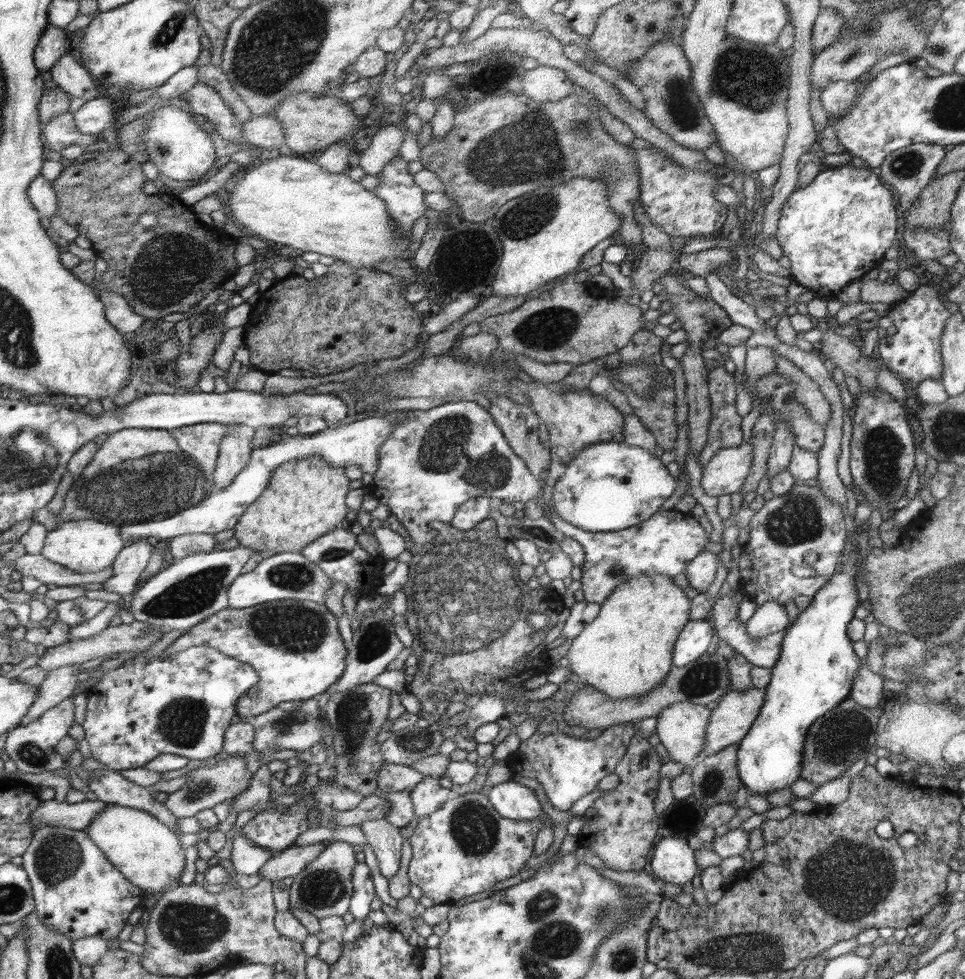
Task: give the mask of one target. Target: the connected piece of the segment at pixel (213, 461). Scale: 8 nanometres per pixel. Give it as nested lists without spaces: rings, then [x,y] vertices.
[[[205,423],[204,425],[174,429],[170,431],[170,434],[179,443],[180,450],[187,452],[204,468],[204,474],[207,475],[209,484],[209,490],[204,492],[204,498],[206,498],[213,488],[213,484],[211,484],[212,472],[218,464],[220,445],[228,436],[227,426],[217,423]]]

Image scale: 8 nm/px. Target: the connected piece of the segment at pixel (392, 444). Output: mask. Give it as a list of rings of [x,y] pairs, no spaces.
[[[476,401],[446,402],[429,410],[397,410],[385,412],[384,418],[399,420],[394,432],[379,451],[379,466],[369,485],[369,492],[378,502],[388,505],[392,515],[408,529],[412,543],[422,545],[438,535],[431,529],[432,521],[451,524],[460,505],[470,499],[488,497],[491,500],[528,502],[542,495],[542,482],[528,469],[527,462],[512,449],[503,430],[495,423],[491,411]]]

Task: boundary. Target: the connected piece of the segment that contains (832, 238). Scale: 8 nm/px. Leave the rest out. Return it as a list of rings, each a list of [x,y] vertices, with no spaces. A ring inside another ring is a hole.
[[[842,165],[842,168],[830,168],[830,170],[824,170],[824,172],[821,171],[808,187],[798,188],[790,194],[789,200],[784,204],[775,237],[783,250],[783,254],[788,256],[790,260],[790,275],[794,283],[806,287],[809,291],[815,293],[815,296],[836,296],[836,292],[840,292],[840,288],[844,288],[850,282],[854,283],[852,278],[860,279],[860,276],[864,274],[864,270],[868,272],[872,268],[878,268],[878,264],[881,264],[880,260],[884,258],[886,250],[894,244],[896,232],[898,232],[898,210],[896,210],[898,202],[894,200],[894,192],[892,188],[882,184],[878,174],[870,172],[870,168],[854,168],[854,166]]]

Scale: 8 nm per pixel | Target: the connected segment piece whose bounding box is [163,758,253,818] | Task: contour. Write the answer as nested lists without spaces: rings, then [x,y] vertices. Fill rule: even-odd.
[[[228,758],[218,762],[215,766],[198,768],[186,774],[186,777],[188,777],[188,782],[180,790],[169,794],[167,800],[163,802],[164,806],[177,818],[192,818],[200,811],[212,809],[224,800],[236,798],[248,788],[253,774],[247,769],[247,760]]]

